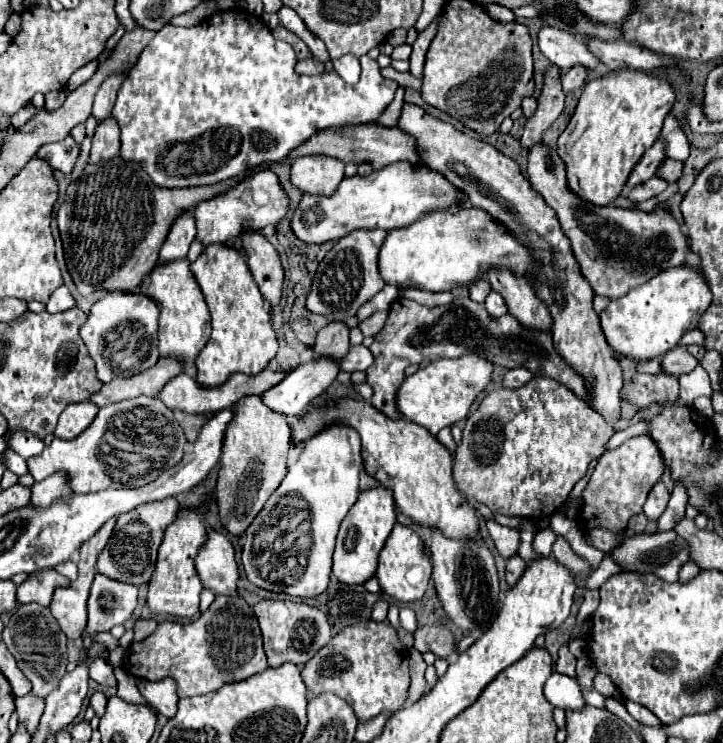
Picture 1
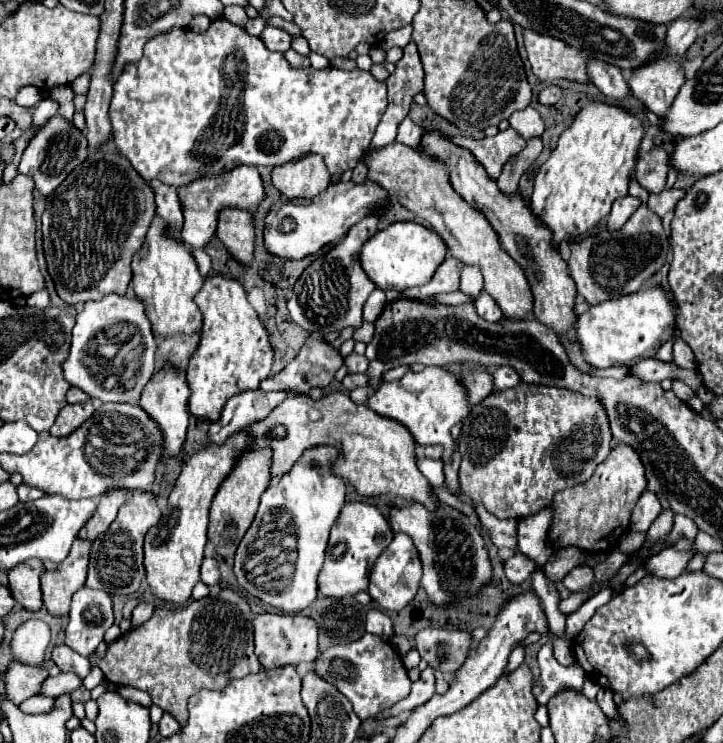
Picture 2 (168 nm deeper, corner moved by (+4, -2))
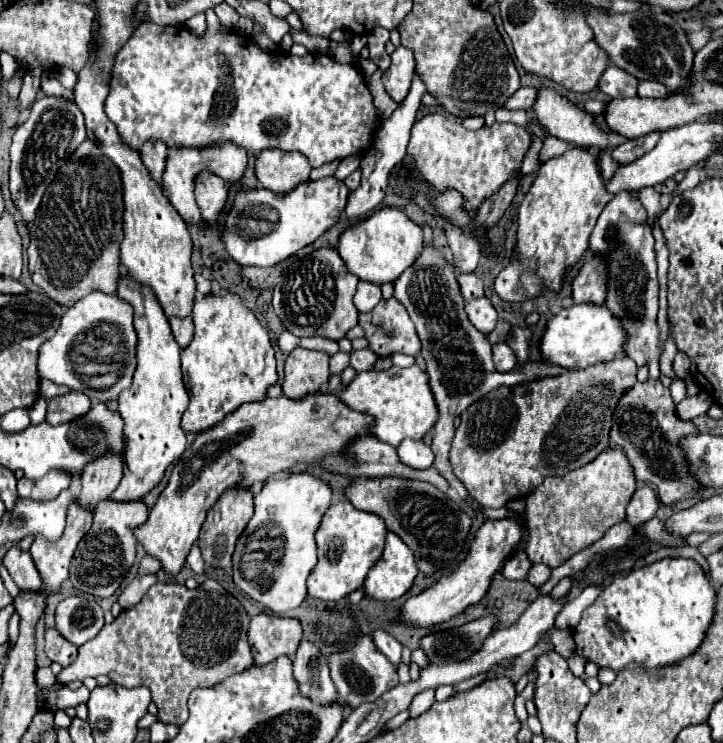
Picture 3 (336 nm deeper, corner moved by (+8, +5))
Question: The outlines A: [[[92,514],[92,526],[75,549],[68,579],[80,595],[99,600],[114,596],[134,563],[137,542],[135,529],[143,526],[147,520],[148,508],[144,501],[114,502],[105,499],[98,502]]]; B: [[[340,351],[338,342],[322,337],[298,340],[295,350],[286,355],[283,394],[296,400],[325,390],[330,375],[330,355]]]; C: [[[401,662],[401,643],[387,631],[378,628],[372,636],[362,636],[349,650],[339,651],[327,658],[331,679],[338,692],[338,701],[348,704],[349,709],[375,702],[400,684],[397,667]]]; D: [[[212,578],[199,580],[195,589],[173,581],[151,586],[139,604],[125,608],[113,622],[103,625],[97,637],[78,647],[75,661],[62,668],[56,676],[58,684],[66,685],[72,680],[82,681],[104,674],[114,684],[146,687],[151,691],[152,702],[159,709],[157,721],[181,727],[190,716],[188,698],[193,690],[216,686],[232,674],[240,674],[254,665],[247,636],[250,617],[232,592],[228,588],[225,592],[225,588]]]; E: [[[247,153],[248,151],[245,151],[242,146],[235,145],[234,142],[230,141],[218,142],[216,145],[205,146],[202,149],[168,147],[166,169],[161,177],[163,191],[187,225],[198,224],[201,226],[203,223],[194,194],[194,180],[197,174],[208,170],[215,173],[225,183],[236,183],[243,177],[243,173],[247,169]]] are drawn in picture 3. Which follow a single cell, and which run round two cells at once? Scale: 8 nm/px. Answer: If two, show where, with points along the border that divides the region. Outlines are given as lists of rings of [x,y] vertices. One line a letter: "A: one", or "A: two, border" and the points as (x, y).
A: one
B: two, border (296, 347), (322, 350), (330, 354)
C: two, border (372, 636), (374, 645), (396, 667)
D: one
E: one

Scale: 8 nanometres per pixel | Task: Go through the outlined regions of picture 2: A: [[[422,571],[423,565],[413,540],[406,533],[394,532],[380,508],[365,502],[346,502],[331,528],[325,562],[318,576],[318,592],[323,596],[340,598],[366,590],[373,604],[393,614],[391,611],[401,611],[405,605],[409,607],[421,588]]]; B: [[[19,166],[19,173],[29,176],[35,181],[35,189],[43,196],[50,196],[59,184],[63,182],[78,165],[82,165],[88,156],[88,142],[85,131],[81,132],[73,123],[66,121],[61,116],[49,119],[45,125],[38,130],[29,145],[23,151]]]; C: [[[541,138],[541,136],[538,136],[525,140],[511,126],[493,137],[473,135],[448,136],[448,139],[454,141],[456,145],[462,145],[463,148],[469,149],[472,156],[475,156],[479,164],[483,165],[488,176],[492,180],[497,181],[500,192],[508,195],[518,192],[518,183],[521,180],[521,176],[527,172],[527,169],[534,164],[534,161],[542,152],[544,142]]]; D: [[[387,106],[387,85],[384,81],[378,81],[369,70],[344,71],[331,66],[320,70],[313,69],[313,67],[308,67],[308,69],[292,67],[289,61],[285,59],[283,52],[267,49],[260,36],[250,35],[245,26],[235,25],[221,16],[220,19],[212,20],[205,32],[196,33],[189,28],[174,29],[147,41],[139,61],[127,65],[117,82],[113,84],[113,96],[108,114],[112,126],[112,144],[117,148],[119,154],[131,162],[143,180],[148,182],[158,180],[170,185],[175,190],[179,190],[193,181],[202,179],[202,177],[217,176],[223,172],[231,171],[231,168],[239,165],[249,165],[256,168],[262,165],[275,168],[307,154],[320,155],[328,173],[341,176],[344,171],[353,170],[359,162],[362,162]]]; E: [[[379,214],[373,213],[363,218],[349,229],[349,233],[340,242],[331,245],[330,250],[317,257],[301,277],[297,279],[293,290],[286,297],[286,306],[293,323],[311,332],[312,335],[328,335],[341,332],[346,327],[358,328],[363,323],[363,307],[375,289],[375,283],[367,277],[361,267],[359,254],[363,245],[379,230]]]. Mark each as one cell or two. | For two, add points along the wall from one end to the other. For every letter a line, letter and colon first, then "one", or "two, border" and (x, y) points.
A: two, border (394, 532), (392, 539), (370, 568), (366, 589)
B: one
C: two, border (526, 140), (522, 148), (505, 162), (496, 179)
D: one
E: one

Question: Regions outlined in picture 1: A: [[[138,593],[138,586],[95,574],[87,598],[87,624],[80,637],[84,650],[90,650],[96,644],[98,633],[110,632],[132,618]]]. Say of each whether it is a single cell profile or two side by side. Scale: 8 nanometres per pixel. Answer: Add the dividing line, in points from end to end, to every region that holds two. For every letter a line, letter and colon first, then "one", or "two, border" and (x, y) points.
A: one

